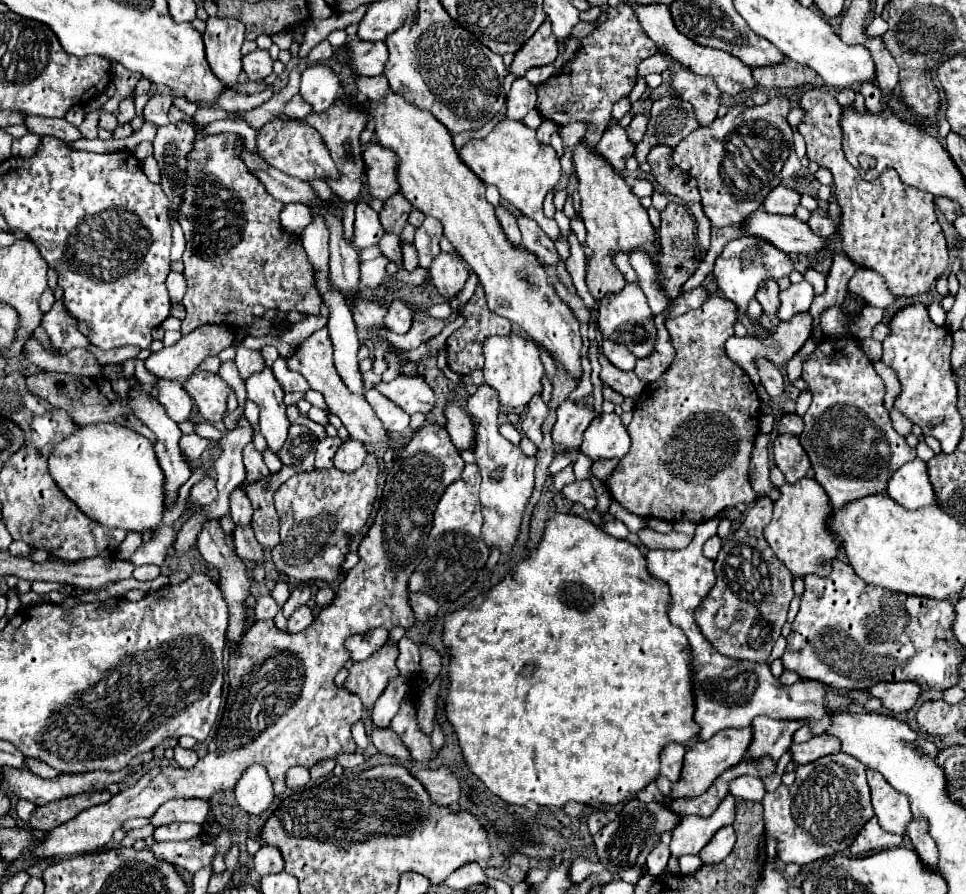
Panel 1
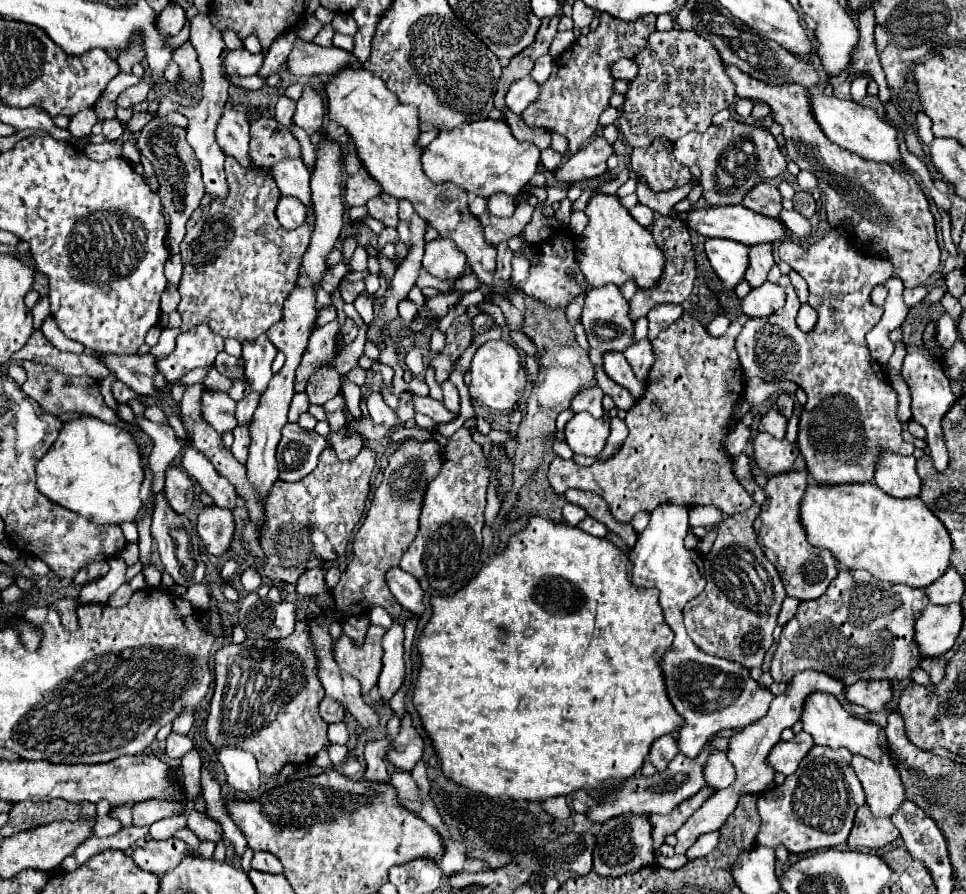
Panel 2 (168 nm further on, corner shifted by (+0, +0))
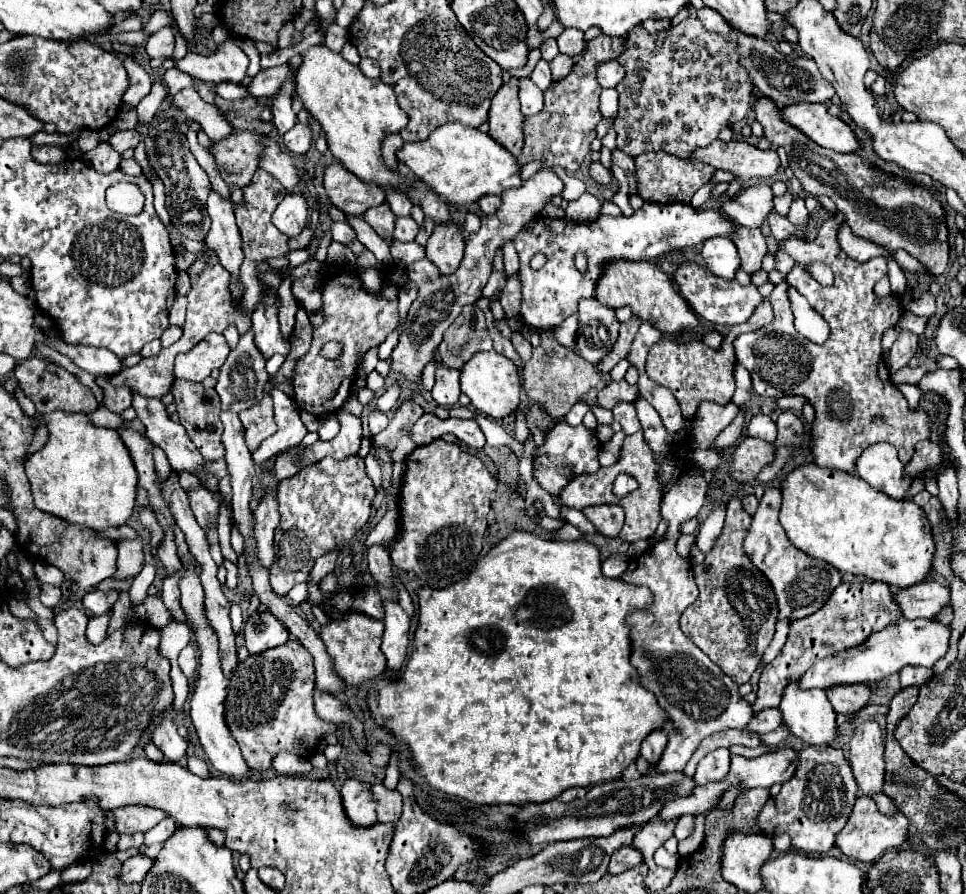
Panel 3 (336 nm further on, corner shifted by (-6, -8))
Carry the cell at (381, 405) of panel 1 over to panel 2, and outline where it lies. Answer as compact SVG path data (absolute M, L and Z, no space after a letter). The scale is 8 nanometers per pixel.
M372 393L368 399L366 399L366 405L368 405L368 413L372 417L372 421L376 425L386 425L386 427L392 427L396 423L396 411L390 409L384 401L382 401L382 395L380 393Z

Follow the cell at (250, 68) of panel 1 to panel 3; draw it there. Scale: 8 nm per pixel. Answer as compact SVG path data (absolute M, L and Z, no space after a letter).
M230 39L222 47L218 47L216 53L212 53L212 55L188 53L182 61L176 63L176 67L196 79L202 79L202 81L240 83L246 77L248 57Z

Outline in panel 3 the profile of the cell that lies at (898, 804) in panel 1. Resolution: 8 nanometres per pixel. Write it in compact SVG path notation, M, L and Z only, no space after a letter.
M876 721L858 723L850 741L848 761L862 793L874 797L884 791L886 783L886 761L884 741Z

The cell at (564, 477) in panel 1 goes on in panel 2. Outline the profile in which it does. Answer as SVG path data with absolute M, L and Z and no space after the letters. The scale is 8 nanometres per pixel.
M746 315L734 319L728 331L722 337L710 337L706 327L692 317L682 317L672 323L666 331L662 331L652 341L652 351L656 361L652 363L646 393L644 397L626 413L628 437L618 449L618 453L610 459L596 461L590 467L580 467L574 461L566 461L554 457L548 469L548 481L552 489L562 495L568 489L592 491L606 499L610 505L612 517L618 523L630 523L638 511L654 511L662 503L678 503L678 505L714 505L724 515L742 513L754 505L752 497L744 491L744 487L732 475L732 461L722 449L722 439L728 435L732 423L732 407L740 401L744 393L742 367L738 361L738 353L734 349L734 341L742 325L748 321Z

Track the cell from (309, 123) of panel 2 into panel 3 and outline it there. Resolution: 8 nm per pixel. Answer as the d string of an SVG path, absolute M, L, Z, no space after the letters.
M296 123L294 129L290 129L286 135L284 135L284 145L296 153L296 155L302 155L306 153L314 143L314 135L312 135L312 127L310 123Z

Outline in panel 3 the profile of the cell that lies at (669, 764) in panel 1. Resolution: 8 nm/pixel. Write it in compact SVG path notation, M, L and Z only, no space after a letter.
M658 729L658 731L650 733L650 735L644 739L642 749L640 749L640 755L642 755L648 763L656 765L656 763L660 761L660 757L662 757L662 751L664 751L666 743L668 743L668 733L666 733L666 729Z

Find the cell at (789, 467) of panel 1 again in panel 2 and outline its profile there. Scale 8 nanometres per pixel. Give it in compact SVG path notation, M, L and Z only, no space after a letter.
M756 433L752 437L754 445L754 463L768 475L788 473L798 457L798 445L788 443L786 439L778 441L768 433Z

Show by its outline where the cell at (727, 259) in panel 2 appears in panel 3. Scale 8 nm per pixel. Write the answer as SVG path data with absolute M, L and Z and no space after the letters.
M710 239L710 243L702 247L702 257L710 273L728 281L732 281L740 269L738 249L730 239Z

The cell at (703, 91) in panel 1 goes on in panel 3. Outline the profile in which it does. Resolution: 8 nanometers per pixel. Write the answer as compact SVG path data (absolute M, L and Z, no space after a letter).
M688 17L676 27L660 33L646 33L642 27L634 27L628 35L626 55L618 61L626 69L626 79L616 87L620 93L620 109L614 121L618 133L616 145L630 157L638 157L650 151L666 151L670 155L688 159L694 147L710 145L722 127L730 127L748 115L754 87L744 67L738 67L738 53L734 43L720 35L710 35L696 17Z

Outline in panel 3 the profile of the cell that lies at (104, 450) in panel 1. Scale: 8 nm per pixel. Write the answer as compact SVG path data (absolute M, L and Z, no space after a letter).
M64 411L38 415L38 421L44 421L48 425L50 439L40 451L36 451L26 459L26 475L32 483L32 495L34 495L36 507L60 519L86 525L96 531L124 525L132 517L136 507L138 475L136 475L134 461L130 457L130 451L124 447L118 431L92 425L88 415L70 415Z

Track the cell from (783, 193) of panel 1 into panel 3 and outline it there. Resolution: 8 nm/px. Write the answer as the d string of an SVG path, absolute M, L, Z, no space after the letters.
M758 183L744 193L740 193L734 199L728 199L722 205L722 211L730 215L730 219L736 219L738 225L744 227L762 227L762 223L768 219L768 215L774 211L774 195L768 183Z

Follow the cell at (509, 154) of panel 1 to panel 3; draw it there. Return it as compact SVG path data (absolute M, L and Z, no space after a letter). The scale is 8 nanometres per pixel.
M460 123L438 127L422 143L404 143L396 157L404 161L418 179L424 179L438 195L454 205L470 205L482 195L502 195L506 189L524 185L524 179L520 177L522 165L506 147L488 133Z

